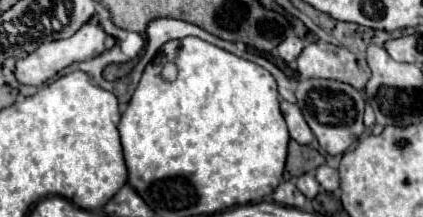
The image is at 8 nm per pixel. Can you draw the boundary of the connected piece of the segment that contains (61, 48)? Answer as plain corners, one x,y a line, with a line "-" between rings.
84,24
74,36
66,38
66,40
56,40
56,42
46,42
42,44
36,52
28,54
26,58
16,62
16,78
20,84
28,84
28,86
40,86
46,80
50,80
52,76
56,76
60,70
64,70
66,66
74,64
74,62
82,62
82,60
90,60
98,54
104,52
104,40
106,40
106,32
98,26
98,24

